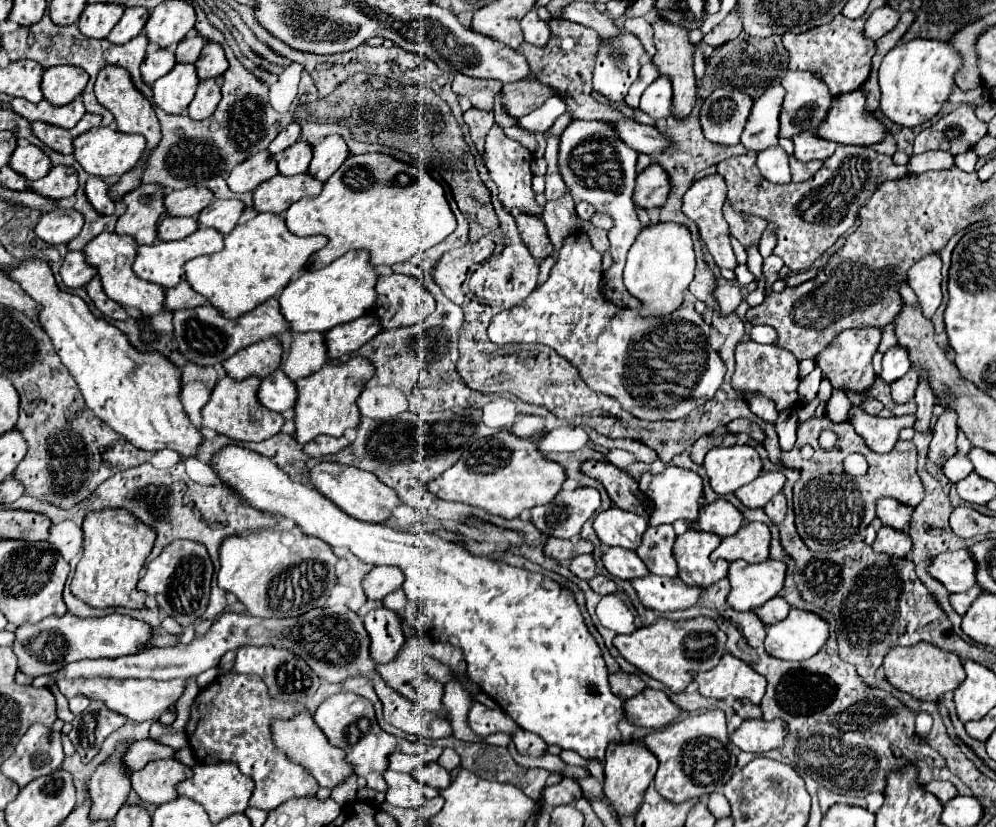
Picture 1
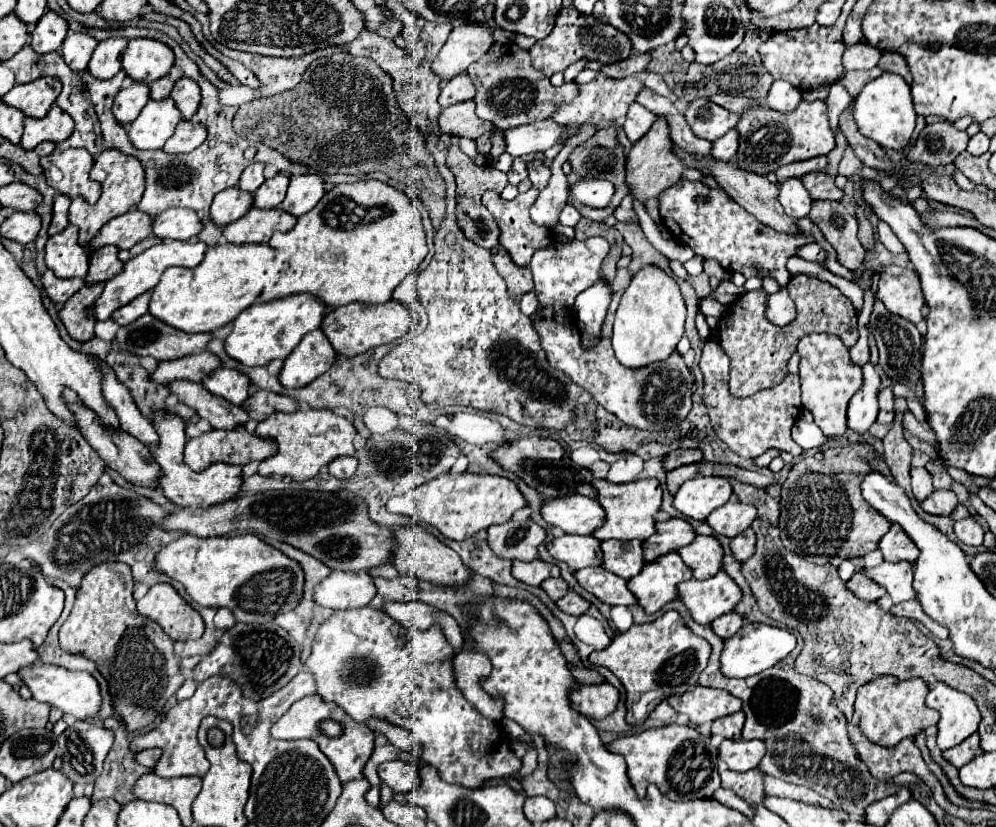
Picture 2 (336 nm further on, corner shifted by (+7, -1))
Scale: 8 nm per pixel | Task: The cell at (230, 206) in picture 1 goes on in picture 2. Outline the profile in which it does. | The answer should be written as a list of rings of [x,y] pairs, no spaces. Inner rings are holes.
[[[171,208],[155,216],[153,234],[161,240],[189,240],[199,234],[201,222],[195,210],[187,208]]]

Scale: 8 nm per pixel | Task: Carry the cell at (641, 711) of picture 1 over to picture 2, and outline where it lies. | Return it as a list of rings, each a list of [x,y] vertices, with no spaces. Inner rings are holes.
[[[603,682],[603,684],[579,686],[571,690],[569,700],[571,700],[571,708],[579,710],[579,714],[583,716],[605,718],[607,714],[611,714],[611,710],[615,710],[619,702],[619,692],[611,684]]]

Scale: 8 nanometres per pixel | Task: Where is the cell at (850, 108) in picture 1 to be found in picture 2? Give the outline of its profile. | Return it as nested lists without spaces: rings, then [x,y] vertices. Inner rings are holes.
[[[821,100],[799,102],[799,106],[787,114],[771,110],[767,106],[745,110],[739,116],[735,130],[739,132],[737,164],[741,170],[755,174],[769,174],[779,166],[823,156],[835,148],[835,138],[827,122],[827,106]]]

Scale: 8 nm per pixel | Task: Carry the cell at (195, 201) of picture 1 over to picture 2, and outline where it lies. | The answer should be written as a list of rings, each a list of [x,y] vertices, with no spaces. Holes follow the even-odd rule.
[[[131,210],[109,220],[87,246],[99,250],[111,244],[117,246],[119,250],[129,250],[149,234],[151,234],[151,216],[143,214],[141,210]]]

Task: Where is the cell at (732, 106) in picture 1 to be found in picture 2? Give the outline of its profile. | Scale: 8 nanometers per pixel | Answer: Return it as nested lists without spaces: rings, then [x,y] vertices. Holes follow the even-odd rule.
[[[707,98],[693,100],[685,112],[685,118],[687,118],[691,130],[695,132],[695,136],[705,138],[709,142],[713,142],[715,138],[729,132],[739,120],[737,114],[723,110],[721,106],[713,104]]]

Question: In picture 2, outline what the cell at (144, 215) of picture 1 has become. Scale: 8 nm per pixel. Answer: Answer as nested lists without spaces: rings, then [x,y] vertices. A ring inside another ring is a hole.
[[[105,246],[103,250],[97,250],[95,254],[91,254],[89,260],[89,272],[85,282],[89,286],[99,284],[99,282],[107,282],[109,278],[117,276],[121,272],[123,264],[117,260],[117,250],[115,246]]]

